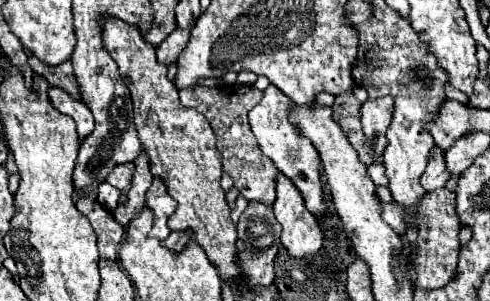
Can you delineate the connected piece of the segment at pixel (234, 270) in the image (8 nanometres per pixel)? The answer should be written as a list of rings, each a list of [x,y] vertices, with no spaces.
[[[106,16],[102,20],[102,40],[130,90],[134,122],[142,148],[150,158],[150,170],[154,176],[164,178],[170,196],[178,202],[176,212],[168,218],[170,230],[192,230],[196,234],[194,240],[218,268],[220,278],[228,284],[236,284],[240,280],[238,266],[234,264],[236,226],[230,218],[226,194],[220,188],[220,152],[216,150],[216,138],[210,124],[198,110],[180,104],[178,90],[166,76],[168,68],[156,60],[156,48],[142,38],[140,30],[118,18]]]

